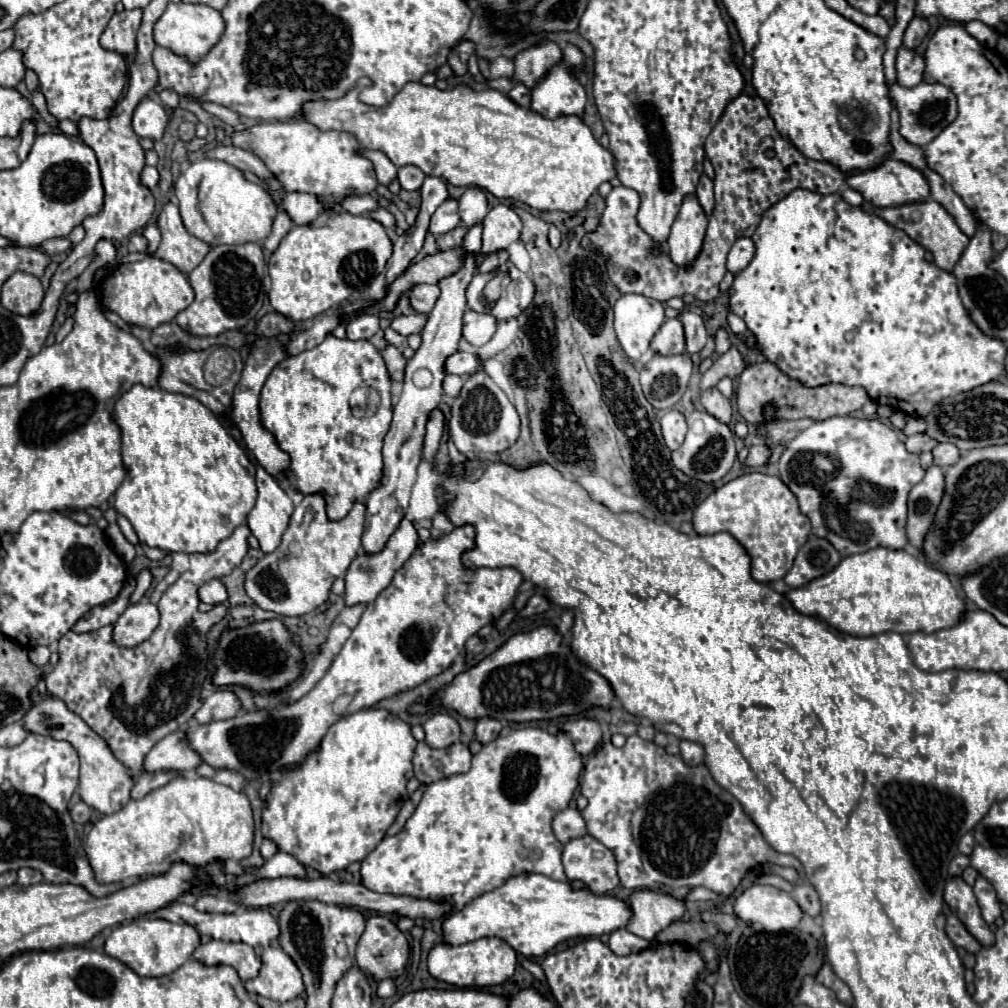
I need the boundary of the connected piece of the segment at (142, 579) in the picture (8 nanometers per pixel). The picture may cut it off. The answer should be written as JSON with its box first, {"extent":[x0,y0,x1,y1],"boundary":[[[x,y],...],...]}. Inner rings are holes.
{"extent":[131,570,153,602],"boundary":[[[143,570],[143,572],[137,576],[137,588],[135,588],[133,596],[131,596],[131,602],[137,602],[137,600],[145,594],[145,590],[149,588],[149,584],[151,584],[151,582],[153,582],[151,572],[149,572],[149,570]]]}

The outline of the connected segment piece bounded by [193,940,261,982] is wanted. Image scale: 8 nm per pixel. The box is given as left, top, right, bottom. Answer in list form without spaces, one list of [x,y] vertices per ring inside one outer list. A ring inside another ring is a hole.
[[[209,940],[207,944],[201,944],[193,952],[193,956],[207,966],[215,966],[215,964],[233,966],[243,982],[255,978],[261,968],[261,958],[257,956],[255,948],[243,942]]]

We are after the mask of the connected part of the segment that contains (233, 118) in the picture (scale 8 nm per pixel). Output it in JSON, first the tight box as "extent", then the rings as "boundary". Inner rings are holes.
{"extent":[199,102,245,130],"boundary":[[[199,102],[199,104],[201,104],[201,108],[203,108],[203,110],[207,110],[207,112],[211,112],[211,114],[215,114],[215,116],[219,116],[223,122],[231,124],[235,130],[245,128],[245,124],[241,124],[241,122],[239,122],[239,116],[237,116],[233,110],[225,108],[225,106],[219,106],[219,104],[211,104],[211,102]]]}

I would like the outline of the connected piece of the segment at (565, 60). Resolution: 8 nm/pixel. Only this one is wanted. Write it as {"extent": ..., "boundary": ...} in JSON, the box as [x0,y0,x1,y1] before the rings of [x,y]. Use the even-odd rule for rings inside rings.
{"extent":[531,44,587,118],"boundary":[[[565,44],[563,58],[555,64],[533,88],[531,88],[531,110],[545,116],[545,118],[559,118],[559,116],[581,116],[587,104],[587,92],[579,82],[579,74],[585,68],[585,56],[575,44]]]}

